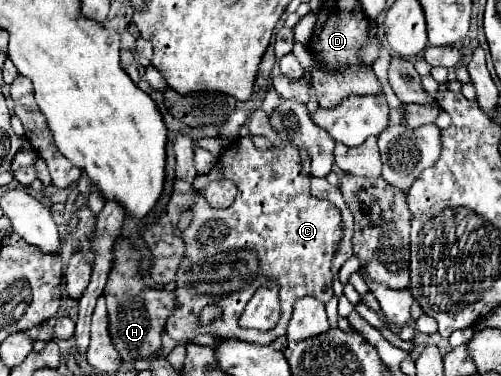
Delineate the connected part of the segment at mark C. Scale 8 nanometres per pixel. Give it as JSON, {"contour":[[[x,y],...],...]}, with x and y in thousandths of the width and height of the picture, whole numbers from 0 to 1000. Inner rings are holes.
{"contour":[[[505,293],[489,330],[497,340],[497,362],[477,367],[473,378],[465,378],[461,394],[421,447],[421,457],[405,463],[405,468],[393,468],[389,484],[385,484],[385,495],[401,511],[417,484],[429,484],[433,473],[457,473],[469,489],[477,489],[477,516],[473,516],[473,532],[457,553],[445,553],[445,559],[417,548],[417,537],[401,516],[389,532],[389,543],[381,548],[389,574],[385,574],[377,606],[361,622],[361,633],[369,638],[373,665],[369,665],[369,686],[357,707],[357,723],[349,734],[349,750],[353,750],[353,771],[349,771],[353,819],[349,819],[349,835],[329,862],[329,883],[349,910],[361,910],[361,915],[385,904],[389,894],[421,888],[421,894],[445,894],[445,899],[465,894],[465,899],[477,899],[485,910],[529,920],[529,915],[545,910],[553,894],[569,888],[573,862],[581,851],[585,809],[597,793],[625,787],[641,803],[657,803],[665,793],[661,686],[665,686],[665,676],[673,665],[673,649],[681,638],[681,569],[677,569],[677,559],[661,537],[621,521],[617,468],[601,463],[597,399],[585,394],[585,388],[565,383],[553,367],[553,356],[537,335],[537,314],[525,293]],[[513,356],[529,356],[529,367],[545,383],[545,394],[525,399],[525,404],[513,399],[505,388],[505,372],[501,372]],[[537,729],[541,729],[541,745],[557,750],[561,846],[557,846],[553,867],[541,872],[541,878],[485,878],[485,872],[477,872],[473,851],[477,851],[489,809],[501,798],[509,771],[537,745]],[[413,809],[437,809],[445,819],[445,846],[425,856],[425,862],[397,867],[393,840],[397,840],[401,819],[413,814]]]}

